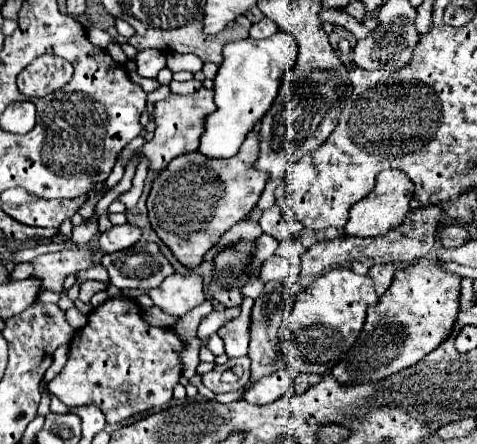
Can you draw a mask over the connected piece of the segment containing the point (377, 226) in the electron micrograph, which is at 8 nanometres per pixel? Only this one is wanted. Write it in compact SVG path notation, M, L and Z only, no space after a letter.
M400 169L380 171L376 175L374 189L350 209L350 219L344 227L344 233L358 235L358 237L382 235L382 233L386 233L386 229L394 229L394 225L398 225L398 221L402 221L412 199L414 199L414 183L410 181L410 177L404 171L400 171Z

